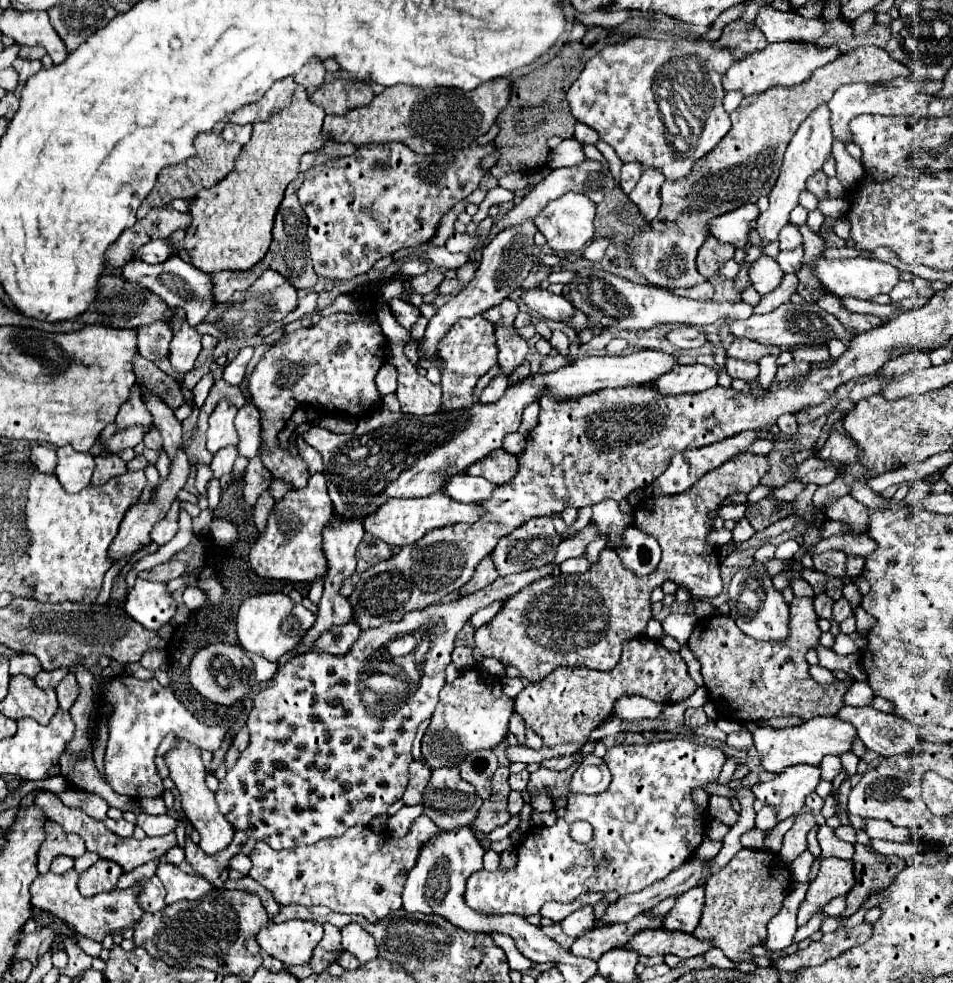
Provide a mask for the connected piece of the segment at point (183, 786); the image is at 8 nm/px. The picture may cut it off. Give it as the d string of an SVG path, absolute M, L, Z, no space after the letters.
M178 739L174 743L174 747L164 755L166 765L170 769L170 779L174 781L176 789L180 791L182 797L182 809L186 813L186 817L190 819L190 823L194 825L194 829L200 833L200 847L204 849L204 853L214 855L226 847L230 847L232 839L234 839L234 827L224 819L224 815L216 809L216 801L214 801L214 793L206 787L204 783L204 775L206 775L206 767L202 763L200 757L200 747L188 743L186 739Z

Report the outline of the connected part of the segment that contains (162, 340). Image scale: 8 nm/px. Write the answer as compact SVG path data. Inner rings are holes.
M156 321L146 327L136 327L136 341L138 341L138 351L146 359L154 361L168 353L168 345L172 341L172 331L166 327L166 323Z

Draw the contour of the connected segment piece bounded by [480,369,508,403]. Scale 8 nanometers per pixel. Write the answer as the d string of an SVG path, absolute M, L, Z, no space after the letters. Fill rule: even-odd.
M500 369L498 375L490 381L490 385L484 389L480 401L482 403L488 403L488 401L498 401L498 397L504 393L504 389L508 387L508 375Z

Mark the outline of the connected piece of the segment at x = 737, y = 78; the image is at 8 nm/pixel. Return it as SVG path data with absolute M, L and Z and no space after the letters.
M768 43L762 51L752 51L744 55L728 73L724 75L724 89L740 89L744 95L762 93L776 85L800 85L800 81L806 81L812 77L812 73L838 59L842 53L836 47L820 47L820 45L800 45L800 43Z

